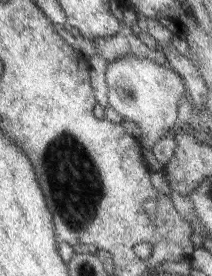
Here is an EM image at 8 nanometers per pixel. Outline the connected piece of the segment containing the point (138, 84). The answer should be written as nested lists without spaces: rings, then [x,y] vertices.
[[[125,55],[118,60],[108,62],[105,71],[106,87],[108,87],[108,103],[122,120],[130,120],[141,129],[142,137],[139,145],[142,150],[152,150],[153,144],[166,135],[167,128],[177,123],[176,98],[162,98],[164,78],[162,70],[154,61]]]

